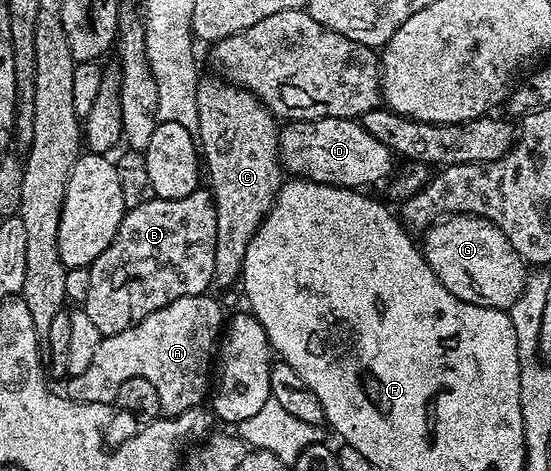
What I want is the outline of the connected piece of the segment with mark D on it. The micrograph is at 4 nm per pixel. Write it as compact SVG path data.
M324 117L287 122L278 133L278 162L282 164L283 172L300 179L311 179L314 183L327 183L333 187L366 189L369 183L391 178L390 170L396 156L380 145L358 119Z

